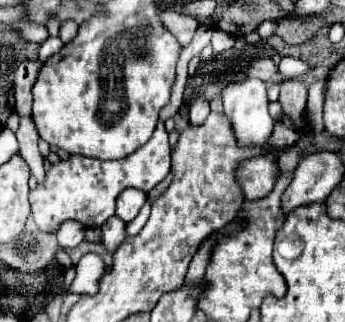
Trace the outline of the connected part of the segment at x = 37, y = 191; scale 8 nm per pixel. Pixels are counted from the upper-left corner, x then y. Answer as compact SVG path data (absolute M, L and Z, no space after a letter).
M158 120L152 138L122 160L94 160L72 154L68 160L50 164L44 182L30 190L32 216L40 230L56 232L66 220L76 220L86 228L102 226L116 212L116 198L126 188L150 192L170 172L170 144L164 122Z

